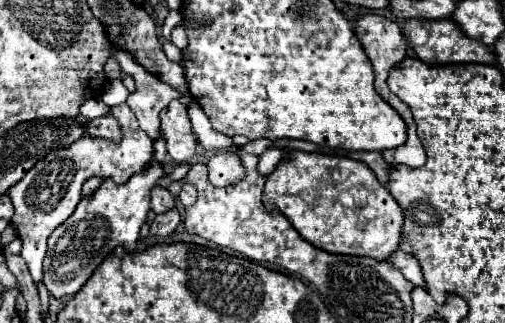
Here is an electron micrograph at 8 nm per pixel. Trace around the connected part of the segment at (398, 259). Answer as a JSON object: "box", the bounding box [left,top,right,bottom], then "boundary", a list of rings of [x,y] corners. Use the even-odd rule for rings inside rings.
{"box":[389,251,423,285],"boundary":[[[395,251],[389,261],[393,261],[393,265],[413,283],[413,285],[423,285],[423,273],[421,273],[421,267],[417,265],[417,259],[411,255],[411,253],[405,253],[405,251]]]}

